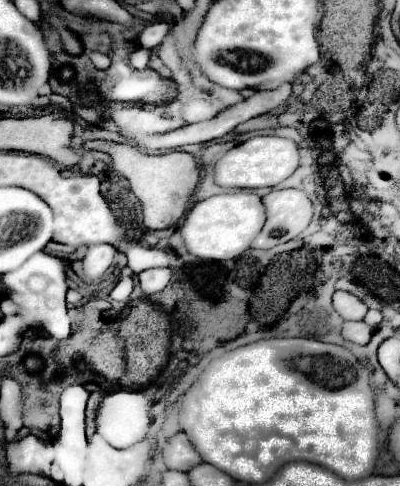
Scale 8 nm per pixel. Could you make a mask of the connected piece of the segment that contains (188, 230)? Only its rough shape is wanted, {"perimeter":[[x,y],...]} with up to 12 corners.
{"perimeter":[[250,191],[194,203],[178,231],[190,255],[236,259],[264,227]]}

